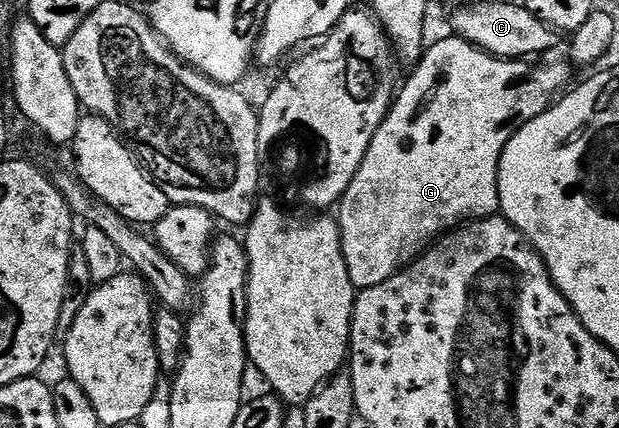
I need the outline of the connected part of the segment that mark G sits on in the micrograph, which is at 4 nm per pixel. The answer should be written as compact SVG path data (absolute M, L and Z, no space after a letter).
M450 38L443 39L440 43L433 44L432 47L430 44L424 50L423 58L414 64L412 71L415 72L408 77L407 84L404 87L402 84L398 88L391 110L383 118L383 124L377 129L377 133L369 145L369 153L365 153L365 161L361 161L361 169L357 169L349 189L337 204L337 212L339 211L337 222L343 242L345 265L349 269L349 277L357 289L381 285L385 281L389 281L389 277L393 277L405 267L410 267L432 243L446 235L448 231L476 219L492 218L499 211L499 162L505 145L526 123L533 121L533 117L537 117L542 111L547 110L552 103L556 102L560 92L572 82L572 80L570 81L572 68L566 62L564 62L565 64L547 63L544 67L534 67L531 64L534 62L521 59L499 59L495 55L481 50L480 47L466 43L461 38Z

